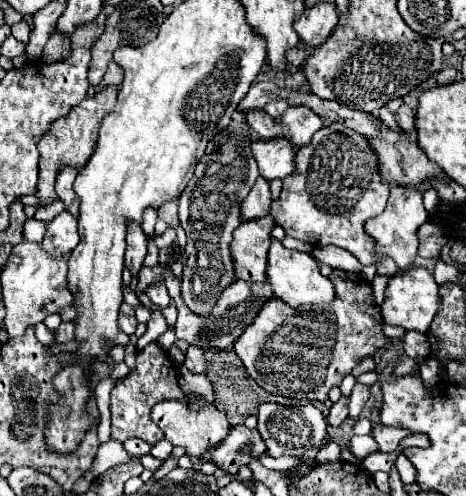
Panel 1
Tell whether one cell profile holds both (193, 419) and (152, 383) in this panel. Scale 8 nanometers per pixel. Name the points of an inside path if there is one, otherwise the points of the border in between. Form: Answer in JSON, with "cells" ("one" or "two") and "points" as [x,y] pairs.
{"cells":"two","points":[[164,437],[163,430],[151,418],[152,407],[163,400],[181,399],[187,395]]}

